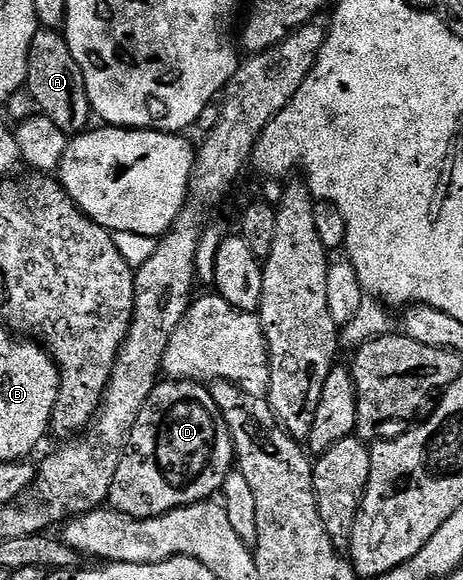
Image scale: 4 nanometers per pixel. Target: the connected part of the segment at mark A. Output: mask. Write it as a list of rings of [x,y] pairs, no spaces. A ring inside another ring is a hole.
[[[40,29],[30,43],[26,92],[35,110],[54,121],[67,136],[75,137],[89,130],[88,122],[93,122],[94,112],[86,93],[86,81],[78,61],[74,61],[74,53],[70,53],[68,40],[59,30]]]

